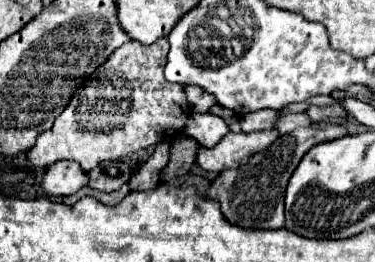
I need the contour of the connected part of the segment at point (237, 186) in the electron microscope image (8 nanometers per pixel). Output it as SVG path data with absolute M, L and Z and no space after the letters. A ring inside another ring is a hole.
M323 124L323 128L307 126L307 128L297 128L289 134L283 134L269 148L251 156L251 160L245 166L221 172L213 180L205 196L221 202L223 216L231 224L237 224L243 228L283 228L285 226L285 204L283 204L285 188L293 170L301 162L303 154L319 142L341 138L347 134L349 134L349 128L345 124Z

